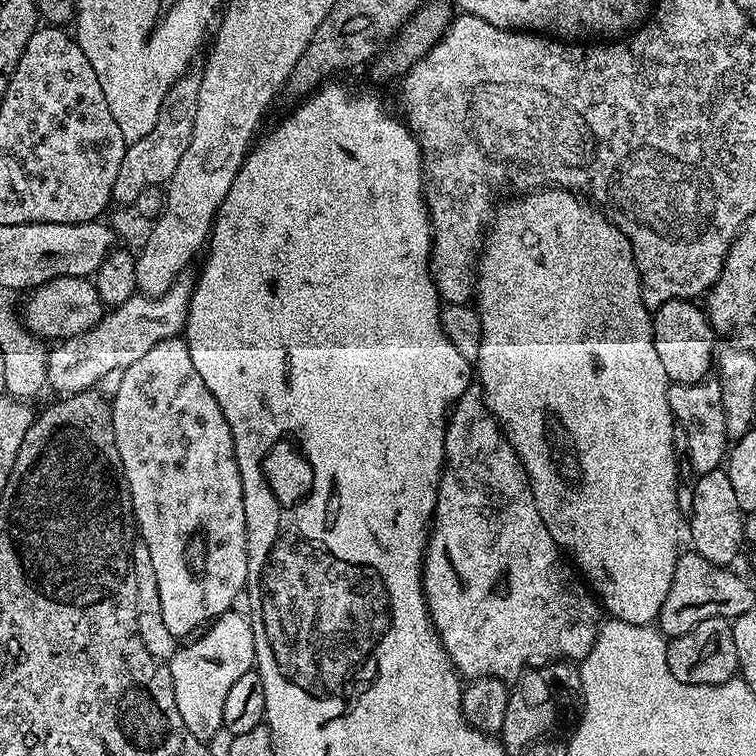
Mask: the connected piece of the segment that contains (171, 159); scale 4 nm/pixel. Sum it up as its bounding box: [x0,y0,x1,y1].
[113,70,201,205]

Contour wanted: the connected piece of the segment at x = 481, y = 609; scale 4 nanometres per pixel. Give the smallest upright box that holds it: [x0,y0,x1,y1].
[424,383,602,682]

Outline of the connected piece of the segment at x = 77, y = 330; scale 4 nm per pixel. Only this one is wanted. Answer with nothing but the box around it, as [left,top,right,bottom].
[22,276,106,342]

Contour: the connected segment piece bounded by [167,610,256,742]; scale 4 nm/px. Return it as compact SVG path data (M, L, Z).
M223 612L188 643L192 642L185 648L184 645L177 647L167 665L174 682L178 714L182 714L186 730L190 730L194 738L211 742L214 734L218 734L218 730L224 726L222 710L226 706L226 694L230 694L230 686L234 686L242 674L253 671L256 663L252 621L243 612Z

